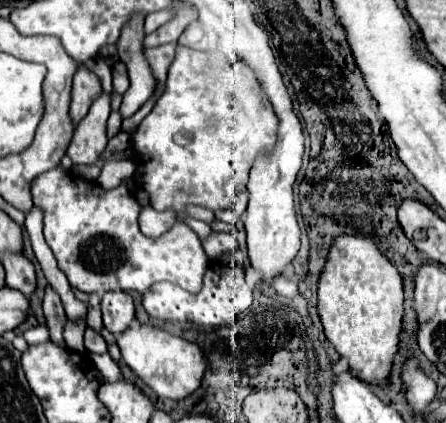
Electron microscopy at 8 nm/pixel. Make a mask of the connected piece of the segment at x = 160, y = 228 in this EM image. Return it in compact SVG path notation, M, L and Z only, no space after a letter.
M146 204L140 212L140 232L150 238L158 238L164 232L168 232L168 228L174 226L174 222L176 222L176 218L174 218L172 210L156 212L150 204Z

